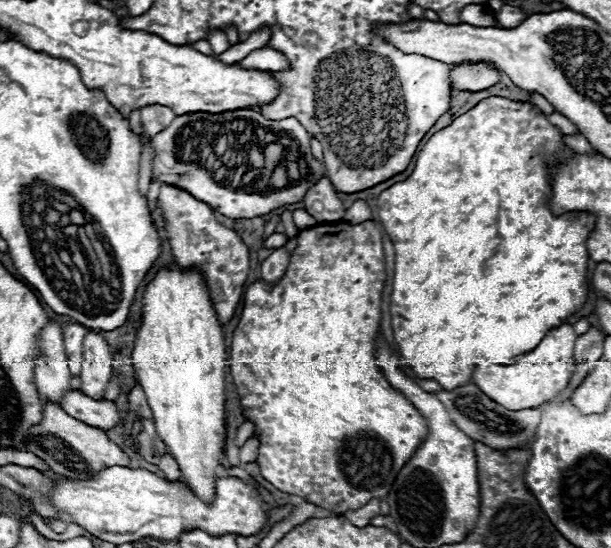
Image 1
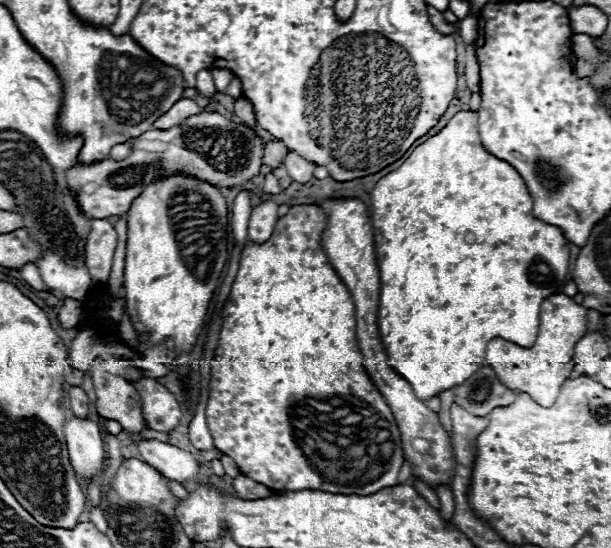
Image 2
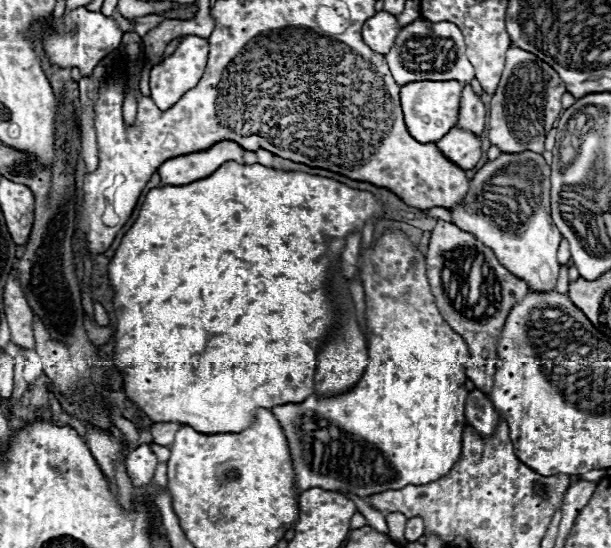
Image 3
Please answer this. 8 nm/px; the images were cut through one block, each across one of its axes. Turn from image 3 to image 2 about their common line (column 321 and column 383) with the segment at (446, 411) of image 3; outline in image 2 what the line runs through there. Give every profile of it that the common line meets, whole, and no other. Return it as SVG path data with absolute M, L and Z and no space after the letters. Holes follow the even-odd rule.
M300 204L292 206L286 216L278 218L274 226L274 234L264 242L256 244L252 240L246 242L242 256L240 256L240 268L238 274L232 282L232 290L228 300L224 302L222 308L222 330L218 338L218 346L214 350L212 358L212 380L210 380L210 398L208 398L208 408L206 408L206 422L214 440L214 446L230 456L240 472L244 472L248 478L254 478L256 482L268 486L270 490L286 492L286 490L322 490L322 492L332 492L332 494L360 494L368 496L374 494L382 488L394 486L398 482L398 472L404 462L404 452L402 452L402 440L400 440L400 430L394 420L394 414L374 382L370 380L368 372L364 370L362 356L358 350L358 340L356 340L356 316L354 316L354 302L328 262L322 246L320 246L320 234L326 226L326 216L318 206L312 204Z

